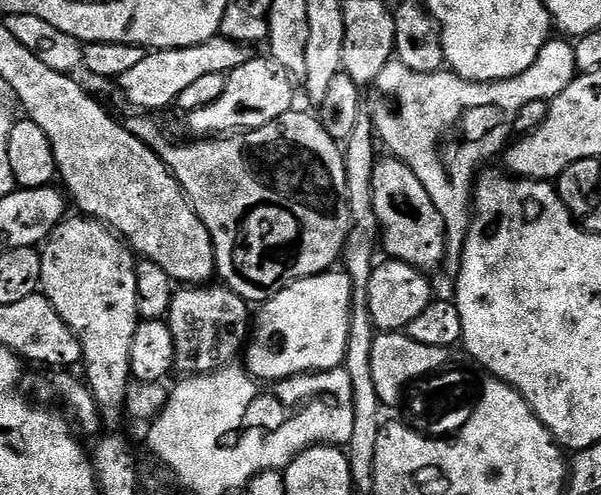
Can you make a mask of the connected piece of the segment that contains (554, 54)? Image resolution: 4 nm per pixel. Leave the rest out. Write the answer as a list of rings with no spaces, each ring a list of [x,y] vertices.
[[[565,37],[550,38],[549,42],[543,45],[531,69],[494,83],[472,83],[460,79],[448,69],[435,73],[415,73],[407,69],[407,65],[396,61],[389,62],[379,73],[378,79],[371,86],[373,93],[371,112],[376,138],[382,144],[385,142],[385,147],[389,150],[386,152],[392,158],[403,160],[411,169],[411,173],[415,173],[415,177],[423,181],[423,189],[427,189],[435,209],[439,209],[439,217],[443,217],[445,226],[444,270],[453,273],[461,265],[461,254],[469,236],[469,224],[475,215],[473,193],[475,180],[482,166],[480,163],[484,159],[491,158],[496,151],[501,153],[506,150],[514,134],[515,121],[525,106],[531,105],[531,101],[549,103],[556,95],[563,93],[563,89],[567,89],[567,85],[571,85],[571,81],[577,78],[578,74],[573,43]]]

